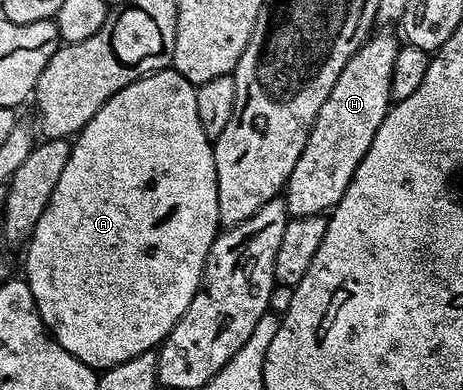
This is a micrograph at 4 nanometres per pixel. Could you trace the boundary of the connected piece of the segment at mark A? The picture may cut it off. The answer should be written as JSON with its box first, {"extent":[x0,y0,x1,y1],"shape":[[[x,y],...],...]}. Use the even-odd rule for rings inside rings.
{"extent":[23,69,219,369],"shape":[[[172,69],[156,71],[154,75],[144,75],[136,79],[127,89],[119,89],[115,97],[111,97],[87,121],[82,131],[77,132],[72,140],[67,166],[59,177],[59,185],[55,185],[55,193],[47,201],[47,209],[43,209],[43,217],[29,238],[25,255],[25,272],[23,278],[28,283],[37,311],[45,322],[46,328],[67,353],[79,357],[88,367],[104,369],[114,367],[123,361],[131,361],[131,357],[139,357],[139,353],[147,353],[160,348],[169,338],[171,329],[187,313],[187,305],[195,297],[201,287],[201,278],[205,272],[207,253],[219,234],[219,193],[217,192],[217,170],[213,156],[213,143],[203,133],[203,125],[199,125],[199,105],[197,104],[197,87],[187,77]]]}

